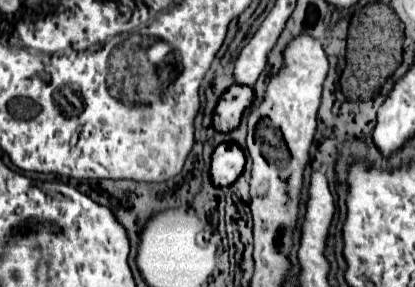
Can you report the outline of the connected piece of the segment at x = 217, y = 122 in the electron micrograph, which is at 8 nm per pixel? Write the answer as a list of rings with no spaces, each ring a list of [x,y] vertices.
[[[230,86],[218,100],[212,116],[212,126],[218,132],[232,132],[242,118],[242,112],[252,104],[254,92],[248,86]]]

